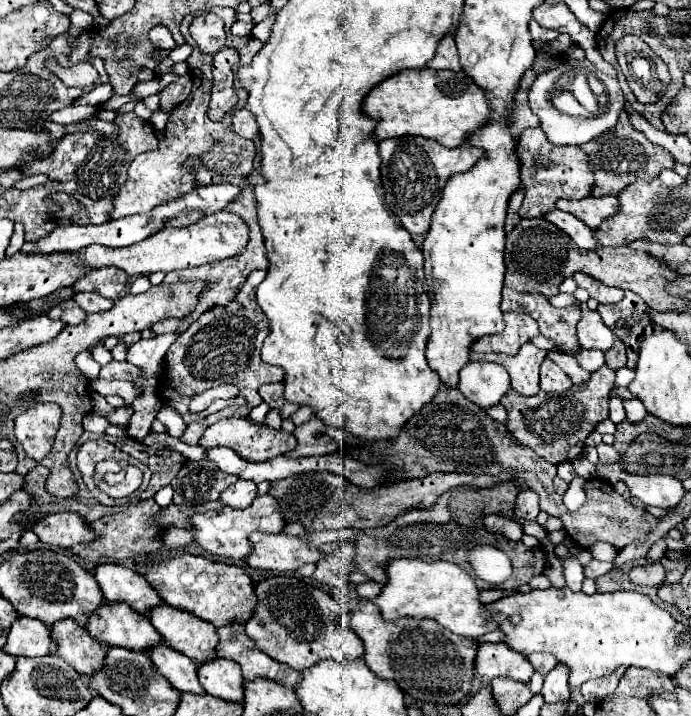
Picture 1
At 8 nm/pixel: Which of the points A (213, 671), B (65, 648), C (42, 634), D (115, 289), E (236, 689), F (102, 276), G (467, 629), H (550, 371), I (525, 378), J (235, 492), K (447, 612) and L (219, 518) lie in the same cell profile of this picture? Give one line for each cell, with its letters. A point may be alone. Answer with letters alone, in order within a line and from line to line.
A E
B
C
D F
G K
H
I
J
L

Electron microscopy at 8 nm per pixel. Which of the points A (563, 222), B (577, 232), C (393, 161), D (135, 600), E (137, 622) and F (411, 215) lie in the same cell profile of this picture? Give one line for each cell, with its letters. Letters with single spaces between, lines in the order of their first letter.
A B
C F
D
E

